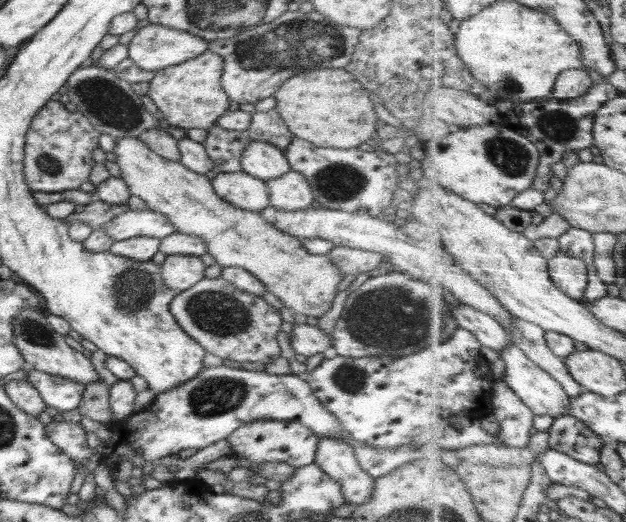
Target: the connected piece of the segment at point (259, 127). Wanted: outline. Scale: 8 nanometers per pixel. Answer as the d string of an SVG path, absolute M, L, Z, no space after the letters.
M276 108L266 112L257 111L252 114L251 119L246 133L253 141L265 142L284 150L295 139Z

